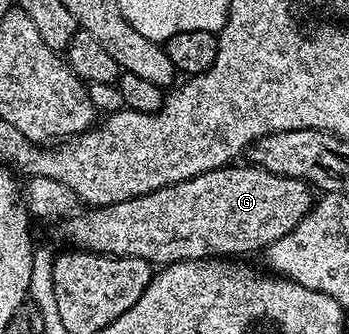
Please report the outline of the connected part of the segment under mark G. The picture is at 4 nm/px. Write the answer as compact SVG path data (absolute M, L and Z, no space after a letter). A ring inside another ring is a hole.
M228 165L218 167L209 173L201 173L197 177L189 177L180 183L174 183L168 187L157 189L148 195L141 197L133 197L129 201L121 201L117 205L105 205L104 207L93 207L84 210L77 215L70 215L58 224L59 235L67 242L66 246L71 249L80 251L95 251L98 255L120 255L121 257L137 257L143 259L146 263L152 265L166 265L168 263L180 263L181 261L189 261L190 259L213 259L216 257L247 257L250 251L262 252L269 245L273 245L273 241L281 241L281 237L285 237L285 233L289 233L289 229L295 226L311 212L313 206L313 188L311 184L306 183L303 179L294 179L293 177L281 177L277 173L269 173L265 169L254 165L242 165L243 167L235 167L239 165Z

